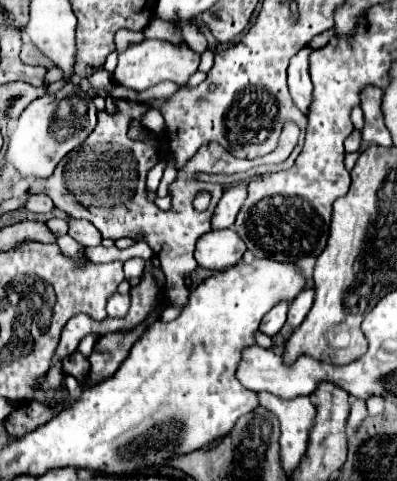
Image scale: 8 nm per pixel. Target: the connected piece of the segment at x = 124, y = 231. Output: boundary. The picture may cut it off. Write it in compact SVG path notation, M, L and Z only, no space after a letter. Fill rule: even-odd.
M114 99L114 105L116 113L108 113L106 109L100 111L98 125L90 133L90 137L80 147L70 151L70 155L66 155L56 165L50 177L30 179L30 193L44 193L64 213L74 215L76 219L88 219L102 233L102 237L132 237L134 241L146 241L162 265L166 277L164 291L168 305L184 305L190 293L184 285L184 277L188 277L198 267L194 259L194 245L204 233L212 229L212 213L222 197L224 187L218 183L200 183L194 179L194 171L184 173L184 169L180 169L178 177L168 187L172 207L168 211L162 211L160 207L150 203L144 195L144 181L148 171L160 159L158 145L152 137L128 137L132 121L142 119L150 107L126 99ZM198 191L208 191L212 195L212 203L206 211L196 211L192 207L192 199Z

